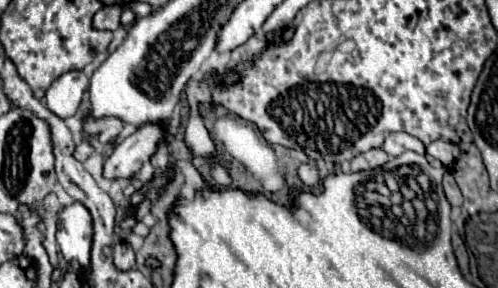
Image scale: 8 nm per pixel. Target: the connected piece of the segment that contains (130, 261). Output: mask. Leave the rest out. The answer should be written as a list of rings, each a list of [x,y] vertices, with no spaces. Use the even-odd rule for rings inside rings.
[[[126,240],[114,244],[114,266],[118,270],[130,270],[134,266],[134,250]]]

